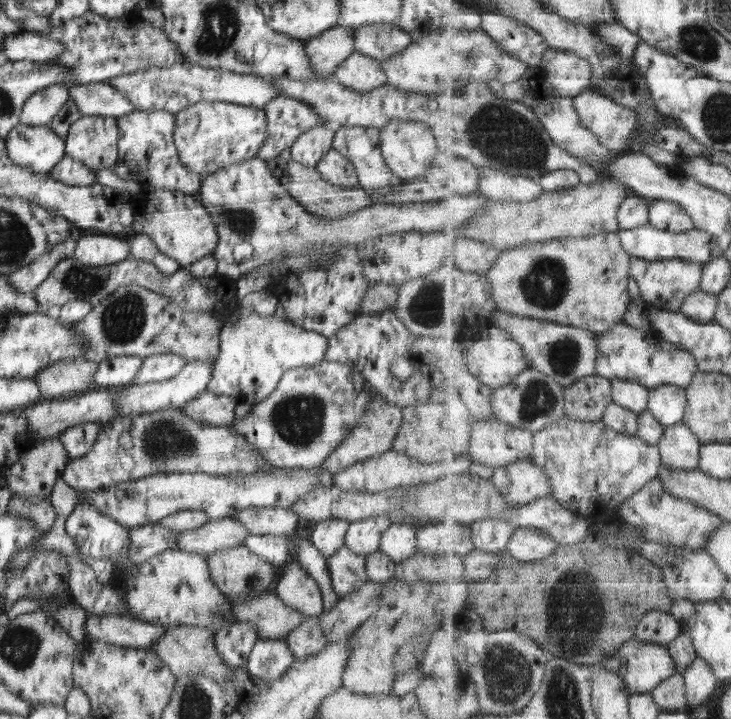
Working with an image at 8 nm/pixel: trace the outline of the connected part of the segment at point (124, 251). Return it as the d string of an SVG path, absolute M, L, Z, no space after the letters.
M84 233L77 243L73 258L84 266L102 267L130 258L130 245L114 235Z

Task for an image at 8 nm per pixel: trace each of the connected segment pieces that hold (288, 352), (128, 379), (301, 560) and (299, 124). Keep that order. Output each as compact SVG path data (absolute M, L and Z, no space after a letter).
M253 310L235 323L225 323L219 337L218 358L207 391L251 406L270 396L285 370L317 365L325 360L329 347L329 338L322 334L294 326L275 314L260 316Z
M117 356L106 359L99 363L94 377L94 387L132 385L142 363L142 357Z
M296 532L291 538L292 554L298 556L297 563L318 583L323 600L323 612L328 613L340 600L332 590L328 558L319 552L309 538L303 539L297 536Z
M280 96L263 106L268 139L256 150L256 158L276 159L284 149L292 147L300 134L324 123L314 107L300 99Z

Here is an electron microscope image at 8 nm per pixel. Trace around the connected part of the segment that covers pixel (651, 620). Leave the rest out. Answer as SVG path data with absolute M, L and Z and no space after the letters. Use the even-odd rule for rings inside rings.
M656 610L646 615L638 630L641 640L670 646L684 633L684 627L676 615L662 610Z

